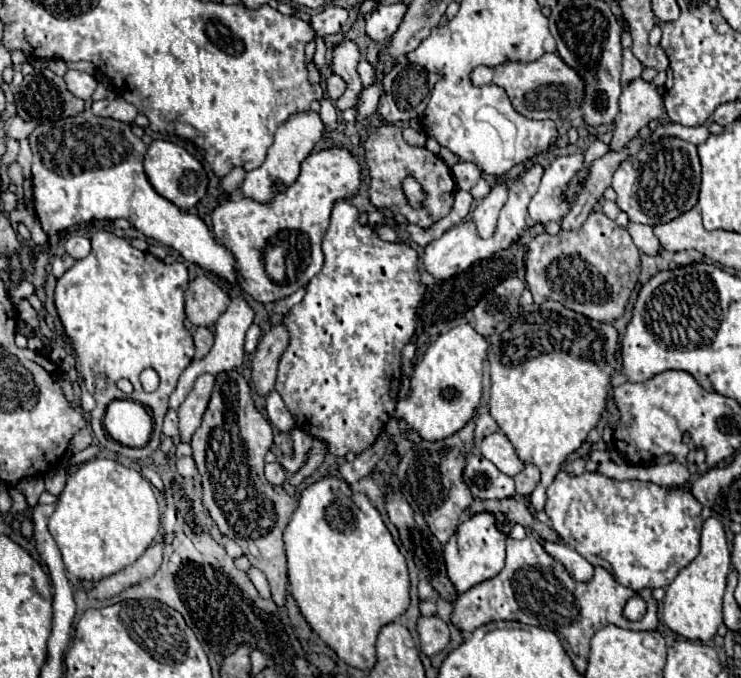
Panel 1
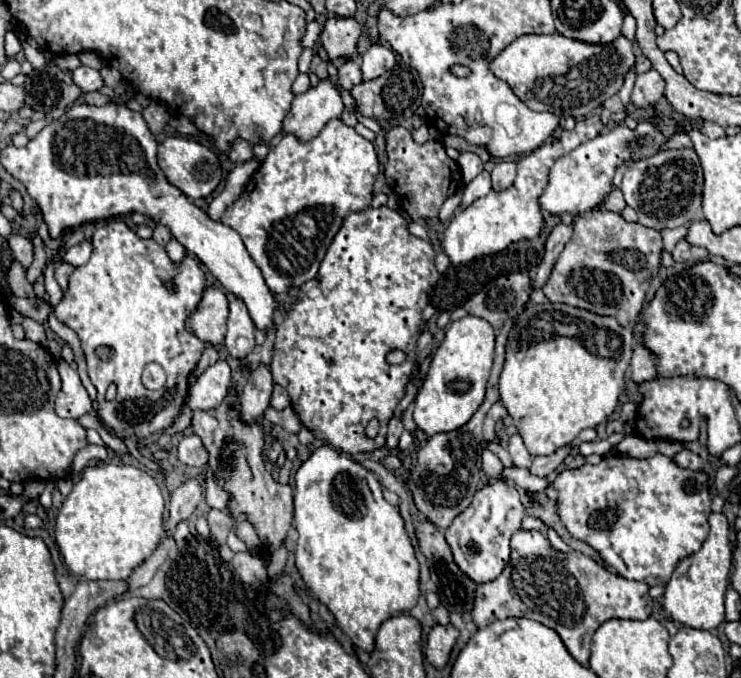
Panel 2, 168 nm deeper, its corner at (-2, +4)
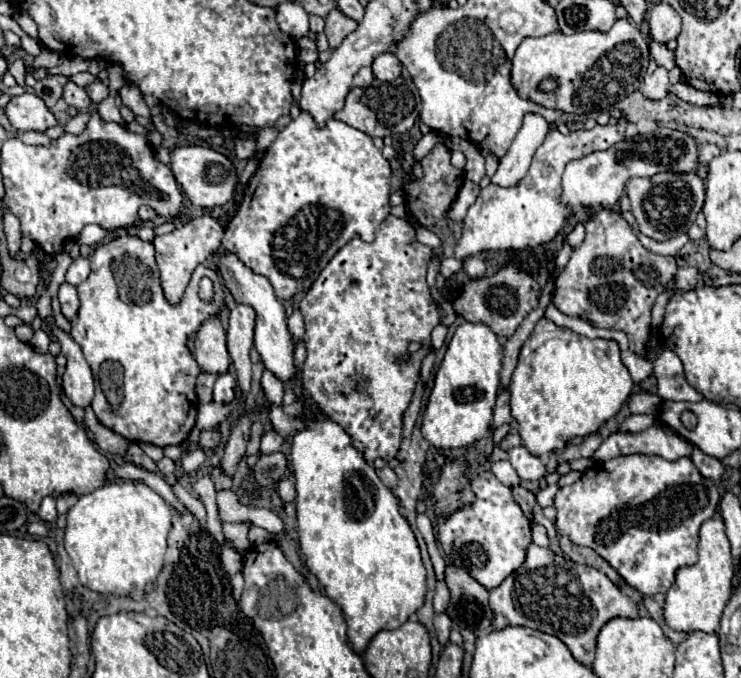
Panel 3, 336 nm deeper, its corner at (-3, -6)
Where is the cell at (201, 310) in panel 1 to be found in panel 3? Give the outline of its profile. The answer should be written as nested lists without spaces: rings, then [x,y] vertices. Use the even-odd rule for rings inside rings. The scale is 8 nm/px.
[[[214,316],[202,324],[194,342],[194,356],[202,372],[224,374],[230,366],[230,356],[226,350],[226,332],[220,324],[220,318]]]

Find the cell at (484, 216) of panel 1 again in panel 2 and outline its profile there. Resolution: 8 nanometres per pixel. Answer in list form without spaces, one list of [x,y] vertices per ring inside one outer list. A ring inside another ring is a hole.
[[[499,162],[491,172],[491,178],[493,190],[507,190],[507,186],[515,180],[515,162]]]

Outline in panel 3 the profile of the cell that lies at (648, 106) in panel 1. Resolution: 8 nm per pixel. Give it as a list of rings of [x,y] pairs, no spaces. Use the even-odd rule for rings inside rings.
[[[658,66],[650,76],[644,78],[642,92],[644,92],[644,96],[648,96],[652,100],[660,100],[660,98],[664,98],[664,90],[668,94],[668,86],[670,86],[670,82],[668,82],[668,70]]]

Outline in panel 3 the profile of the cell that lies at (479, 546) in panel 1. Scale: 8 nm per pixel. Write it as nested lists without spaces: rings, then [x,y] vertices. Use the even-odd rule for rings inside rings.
[[[490,470],[474,476],[470,488],[474,492],[474,502],[458,508],[438,526],[438,540],[450,542],[448,560],[454,566],[464,568],[474,580],[492,590],[524,564],[526,548],[532,542],[530,520],[516,504],[512,488],[504,486]]]

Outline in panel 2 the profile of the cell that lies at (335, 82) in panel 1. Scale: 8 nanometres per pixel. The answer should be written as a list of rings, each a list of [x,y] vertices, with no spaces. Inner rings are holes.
[[[345,62],[339,68],[339,86],[351,90],[355,84],[361,82],[361,68],[357,62]]]

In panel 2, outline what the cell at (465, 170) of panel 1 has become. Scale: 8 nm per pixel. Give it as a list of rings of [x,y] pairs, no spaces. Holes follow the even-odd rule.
[[[463,152],[463,154],[459,156],[457,164],[459,164],[459,168],[461,168],[461,174],[463,174],[465,184],[471,182],[479,172],[483,172],[483,162],[481,162],[481,158],[479,158],[477,154],[473,154],[473,152]]]

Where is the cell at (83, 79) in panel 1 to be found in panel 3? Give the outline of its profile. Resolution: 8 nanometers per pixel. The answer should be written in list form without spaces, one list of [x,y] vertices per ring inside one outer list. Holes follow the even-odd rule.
[[[94,82],[94,84],[90,84],[90,86],[86,88],[86,92],[88,92],[90,100],[92,100],[92,106],[98,106],[104,98],[108,98],[108,86],[102,84],[102,82]]]

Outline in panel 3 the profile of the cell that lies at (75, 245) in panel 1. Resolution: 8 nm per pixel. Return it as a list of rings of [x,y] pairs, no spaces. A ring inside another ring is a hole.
[[[78,256],[78,258],[74,258],[74,262],[70,264],[70,268],[66,272],[66,282],[72,284],[72,286],[78,286],[80,282],[84,282],[88,278],[88,274],[90,274],[88,258]]]

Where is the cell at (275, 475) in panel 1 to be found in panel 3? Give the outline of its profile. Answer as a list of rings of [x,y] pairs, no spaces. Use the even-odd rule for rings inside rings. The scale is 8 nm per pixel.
[[[274,430],[264,432],[260,452],[262,454],[272,454],[272,452],[278,452],[278,450],[282,450],[282,436],[278,432],[274,432]]]

